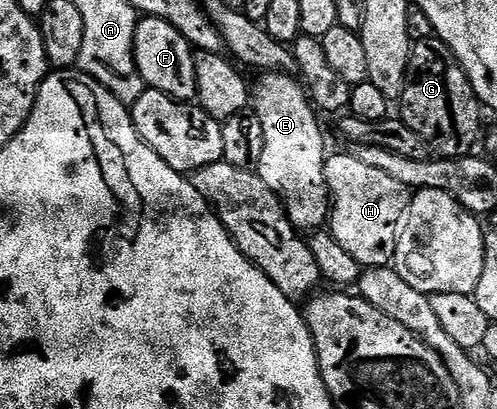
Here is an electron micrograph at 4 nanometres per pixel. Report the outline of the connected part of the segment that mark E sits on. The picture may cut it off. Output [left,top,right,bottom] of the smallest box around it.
[250,70,330,233]

